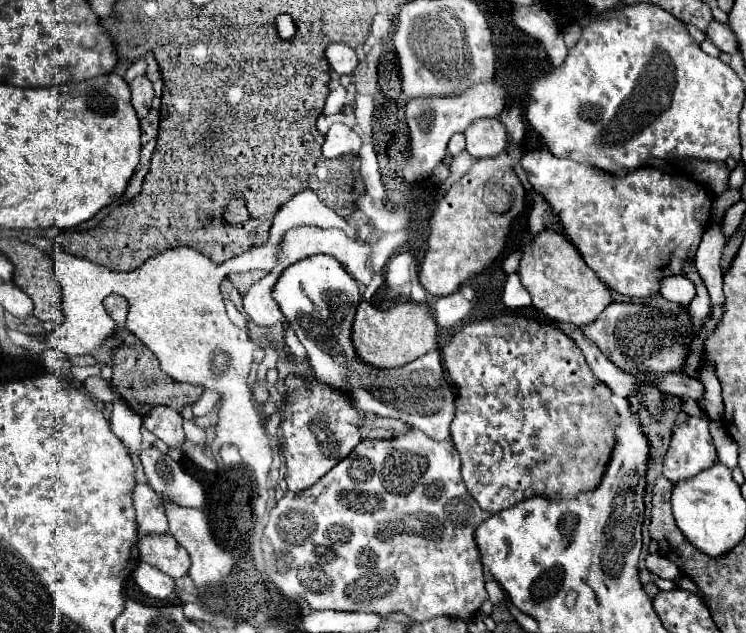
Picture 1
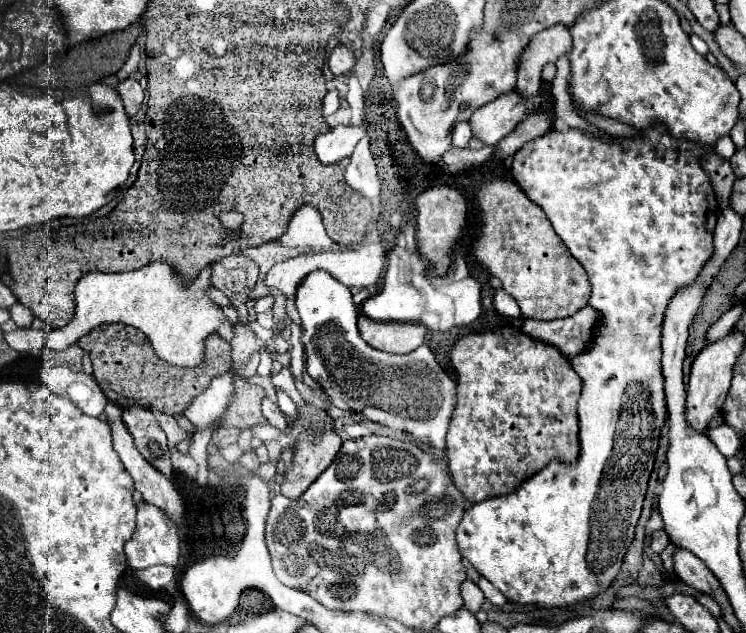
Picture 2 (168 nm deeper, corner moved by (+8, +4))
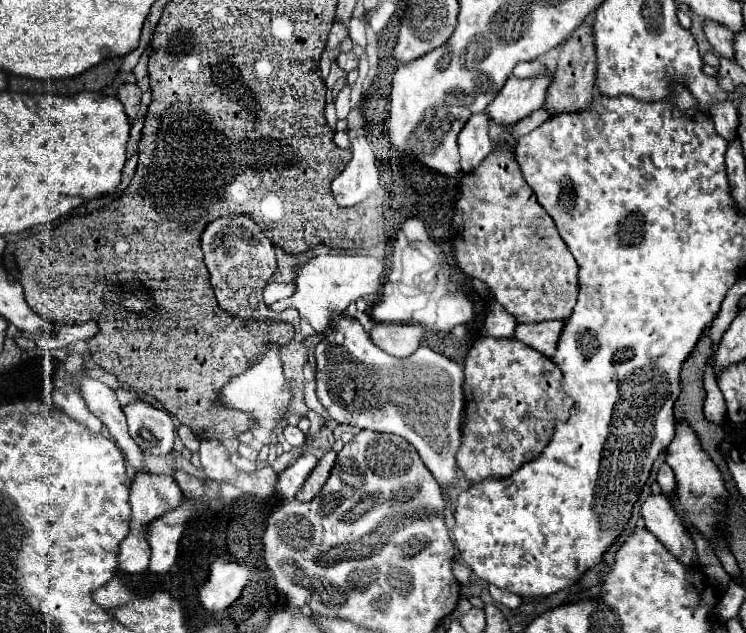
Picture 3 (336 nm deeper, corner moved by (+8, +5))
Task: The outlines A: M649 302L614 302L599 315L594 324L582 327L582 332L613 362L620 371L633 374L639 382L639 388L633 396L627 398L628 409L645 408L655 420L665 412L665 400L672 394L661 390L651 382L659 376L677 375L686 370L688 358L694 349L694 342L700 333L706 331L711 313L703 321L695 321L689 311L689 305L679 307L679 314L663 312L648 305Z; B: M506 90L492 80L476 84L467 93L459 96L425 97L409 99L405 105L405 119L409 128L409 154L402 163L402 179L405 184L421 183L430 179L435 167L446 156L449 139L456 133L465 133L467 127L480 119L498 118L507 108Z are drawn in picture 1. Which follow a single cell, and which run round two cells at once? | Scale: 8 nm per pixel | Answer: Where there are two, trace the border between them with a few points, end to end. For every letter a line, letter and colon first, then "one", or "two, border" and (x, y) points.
A: one
B: one

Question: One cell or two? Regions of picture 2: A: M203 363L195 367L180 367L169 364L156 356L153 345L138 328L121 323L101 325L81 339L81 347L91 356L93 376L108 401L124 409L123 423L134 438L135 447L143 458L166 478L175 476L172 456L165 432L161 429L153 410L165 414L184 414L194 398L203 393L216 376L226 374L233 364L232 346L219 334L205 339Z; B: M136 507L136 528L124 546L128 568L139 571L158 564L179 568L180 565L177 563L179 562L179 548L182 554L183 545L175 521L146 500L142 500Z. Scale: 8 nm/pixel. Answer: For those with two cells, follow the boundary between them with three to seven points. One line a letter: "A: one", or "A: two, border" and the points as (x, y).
A: two, border (124, 409), (139, 405), (152, 411)
B: one

